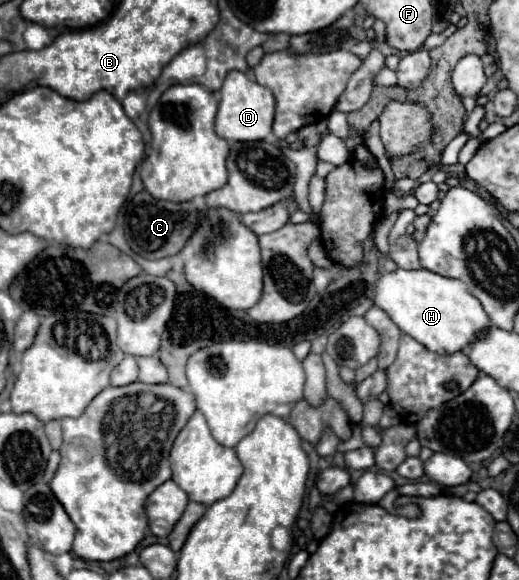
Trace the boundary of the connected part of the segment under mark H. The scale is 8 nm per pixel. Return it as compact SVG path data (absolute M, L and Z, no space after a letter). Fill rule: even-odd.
M398 269L394 273L384 273L376 283L374 305L384 309L406 335L440 355L464 351L482 331L492 325L490 317L482 309L480 301L468 291L466 283L460 279L442 277L428 269Z

